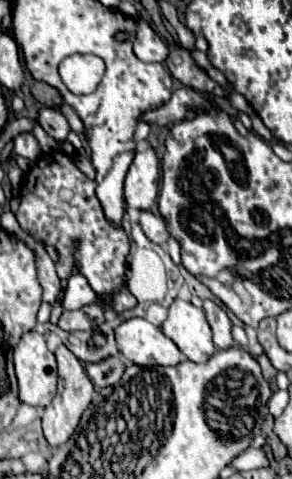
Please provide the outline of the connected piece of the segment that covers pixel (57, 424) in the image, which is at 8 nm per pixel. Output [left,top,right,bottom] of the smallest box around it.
[42,344,94,446]

